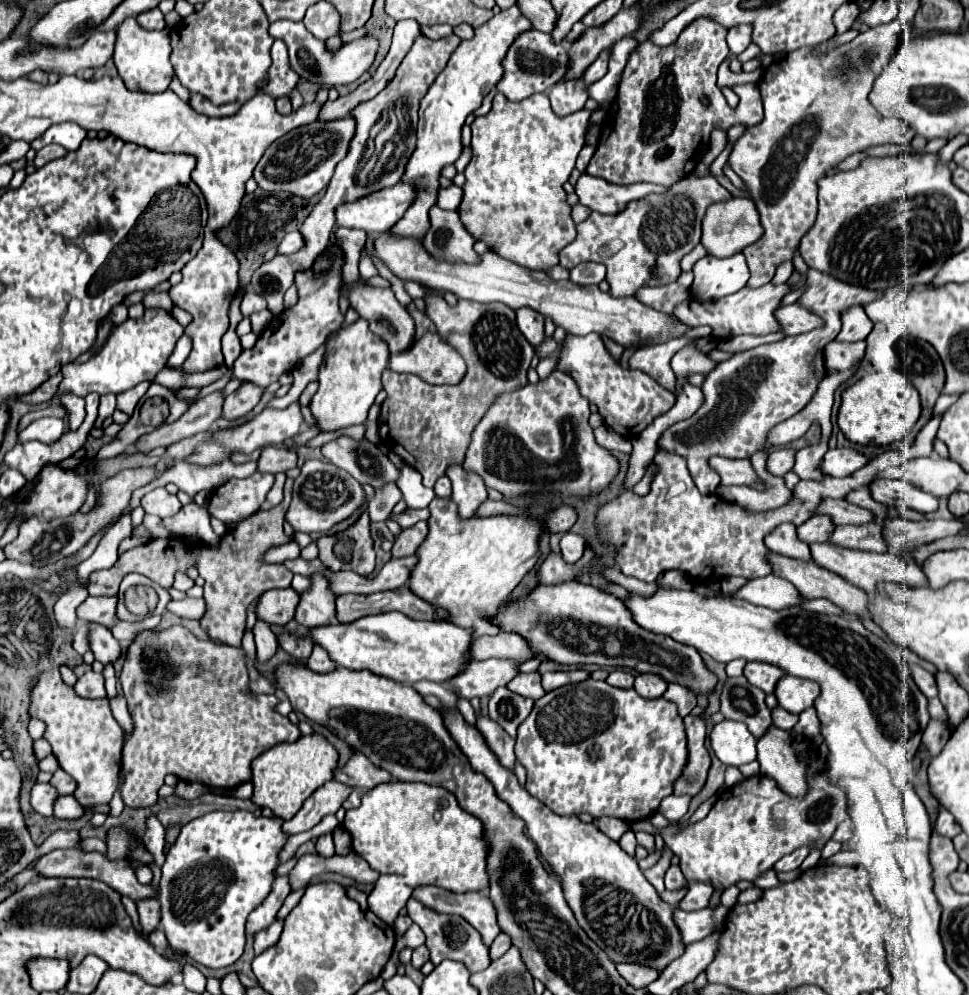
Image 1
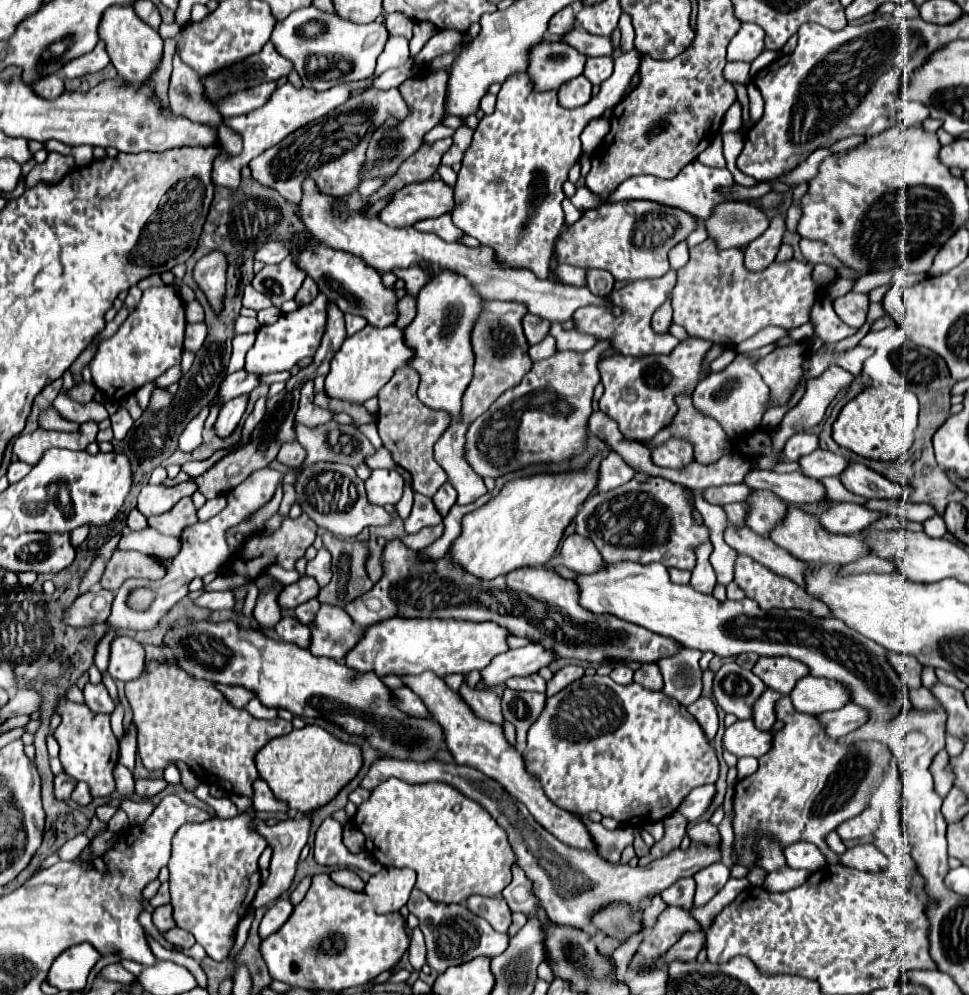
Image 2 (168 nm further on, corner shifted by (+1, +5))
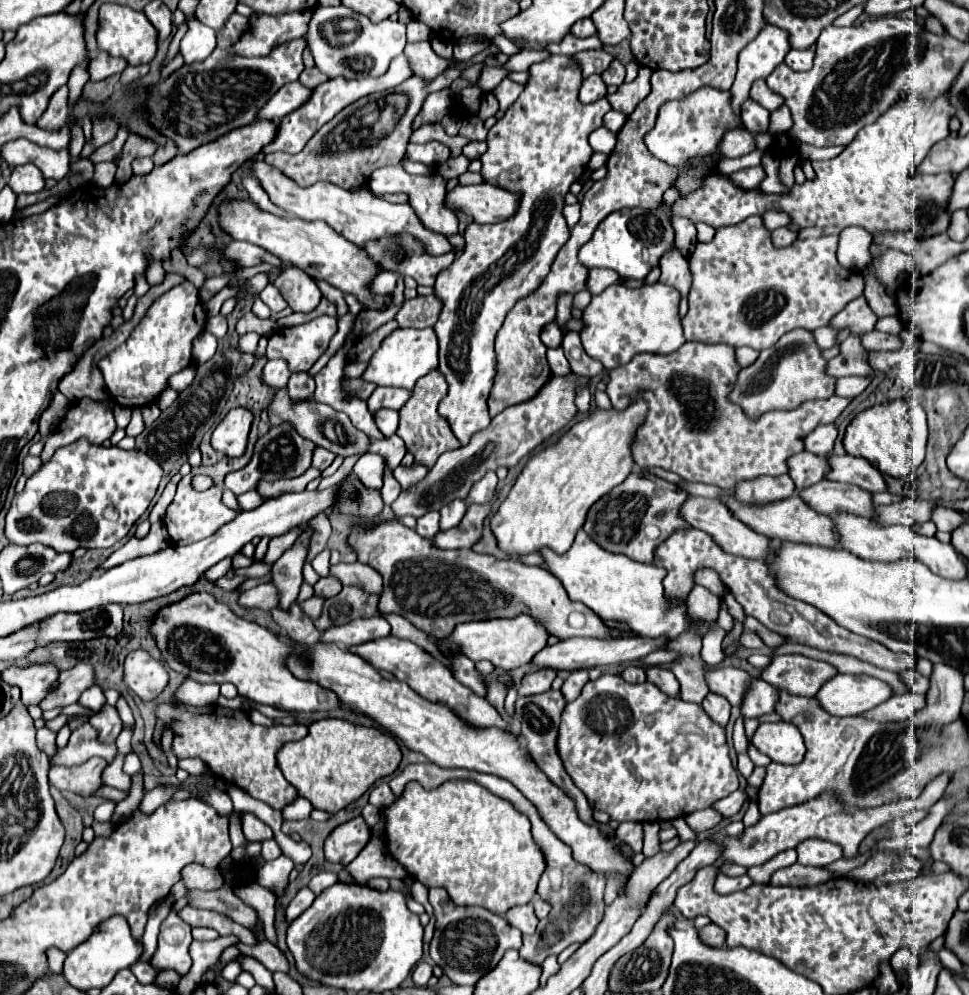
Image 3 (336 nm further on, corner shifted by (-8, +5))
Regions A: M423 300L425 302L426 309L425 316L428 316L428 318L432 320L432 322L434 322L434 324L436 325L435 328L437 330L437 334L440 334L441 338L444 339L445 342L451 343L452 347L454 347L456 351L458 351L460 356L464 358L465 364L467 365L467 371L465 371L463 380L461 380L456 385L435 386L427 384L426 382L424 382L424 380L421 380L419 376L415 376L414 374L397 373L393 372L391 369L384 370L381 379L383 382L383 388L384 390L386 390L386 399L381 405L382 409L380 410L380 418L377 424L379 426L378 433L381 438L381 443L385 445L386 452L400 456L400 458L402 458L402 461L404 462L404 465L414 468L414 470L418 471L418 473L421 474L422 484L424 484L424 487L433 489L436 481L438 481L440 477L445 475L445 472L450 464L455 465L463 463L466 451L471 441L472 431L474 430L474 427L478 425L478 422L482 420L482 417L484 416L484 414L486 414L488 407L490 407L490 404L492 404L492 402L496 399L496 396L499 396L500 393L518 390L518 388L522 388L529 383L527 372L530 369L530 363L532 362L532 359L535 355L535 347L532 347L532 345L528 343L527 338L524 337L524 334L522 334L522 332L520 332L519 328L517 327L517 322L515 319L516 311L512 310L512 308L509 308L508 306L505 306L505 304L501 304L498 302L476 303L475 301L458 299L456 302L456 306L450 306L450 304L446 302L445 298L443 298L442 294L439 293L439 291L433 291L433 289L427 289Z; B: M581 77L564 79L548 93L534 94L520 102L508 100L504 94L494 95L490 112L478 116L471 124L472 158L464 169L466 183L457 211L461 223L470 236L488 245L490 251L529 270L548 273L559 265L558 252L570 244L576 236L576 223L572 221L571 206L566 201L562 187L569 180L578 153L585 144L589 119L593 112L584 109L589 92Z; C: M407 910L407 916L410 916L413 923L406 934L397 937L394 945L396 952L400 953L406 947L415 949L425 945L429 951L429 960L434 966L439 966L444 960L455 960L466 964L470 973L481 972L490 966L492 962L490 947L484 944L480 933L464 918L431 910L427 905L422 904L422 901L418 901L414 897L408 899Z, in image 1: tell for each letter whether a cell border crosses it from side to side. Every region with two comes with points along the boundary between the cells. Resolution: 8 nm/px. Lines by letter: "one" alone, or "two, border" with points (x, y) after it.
A: one
B: two, border (547, 93), (550, 107), (558, 115), (574, 114), (583, 108)
C: two, border (413, 923), (424, 934), (425, 944)

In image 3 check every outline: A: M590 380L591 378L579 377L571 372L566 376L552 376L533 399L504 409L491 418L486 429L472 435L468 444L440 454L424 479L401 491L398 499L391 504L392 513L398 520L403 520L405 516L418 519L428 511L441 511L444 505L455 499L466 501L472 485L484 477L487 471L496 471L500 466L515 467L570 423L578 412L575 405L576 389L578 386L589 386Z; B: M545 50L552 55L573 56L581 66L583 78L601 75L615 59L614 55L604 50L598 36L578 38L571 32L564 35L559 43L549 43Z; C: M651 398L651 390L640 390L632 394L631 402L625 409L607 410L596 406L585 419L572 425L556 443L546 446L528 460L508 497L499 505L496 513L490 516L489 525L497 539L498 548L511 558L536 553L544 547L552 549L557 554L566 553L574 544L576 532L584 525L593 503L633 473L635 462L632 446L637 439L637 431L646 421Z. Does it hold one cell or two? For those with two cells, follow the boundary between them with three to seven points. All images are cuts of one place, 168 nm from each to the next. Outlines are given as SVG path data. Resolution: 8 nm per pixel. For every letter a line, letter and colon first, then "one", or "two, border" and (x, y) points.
A: one
B: two, border (603, 48), (583, 50), (573, 56)
C: one

